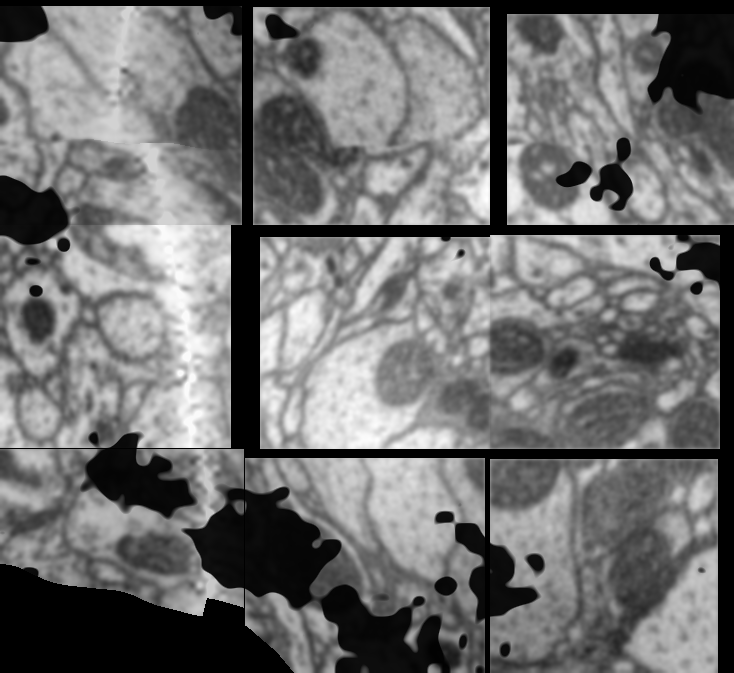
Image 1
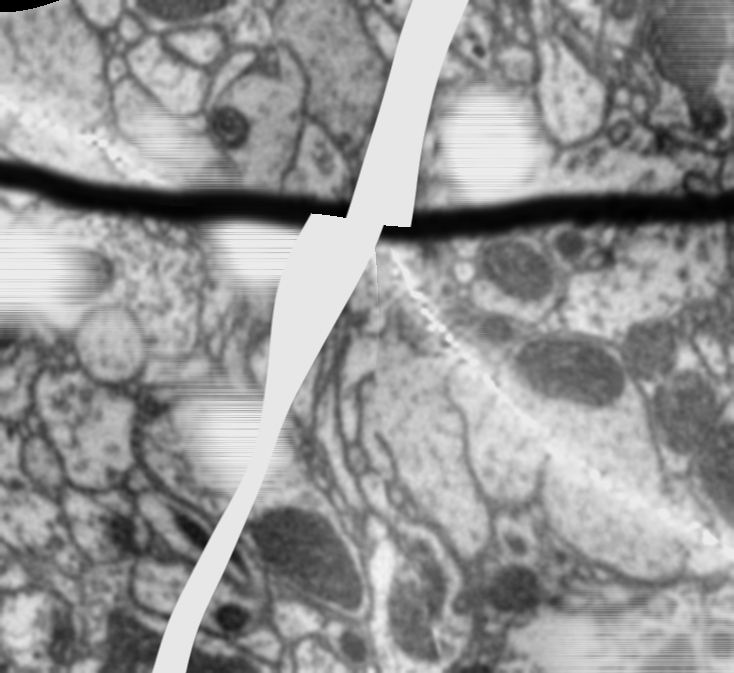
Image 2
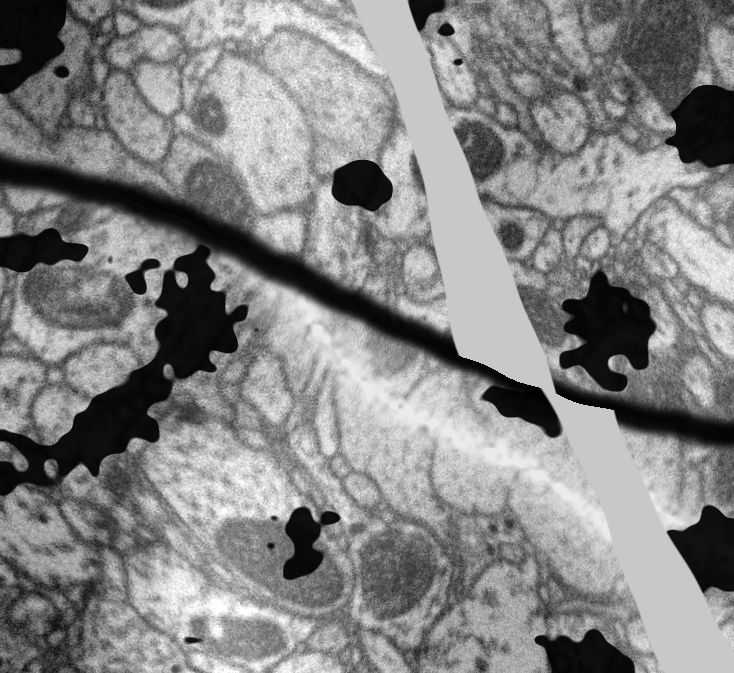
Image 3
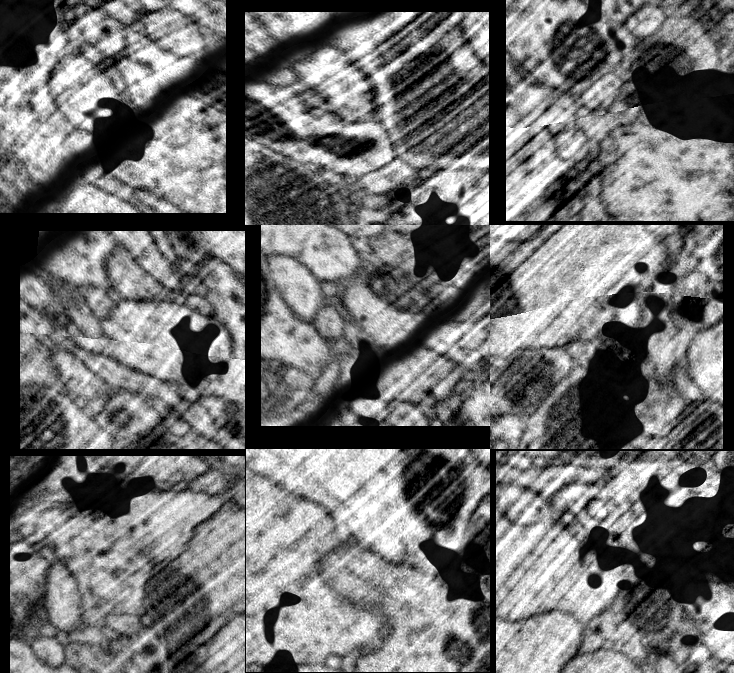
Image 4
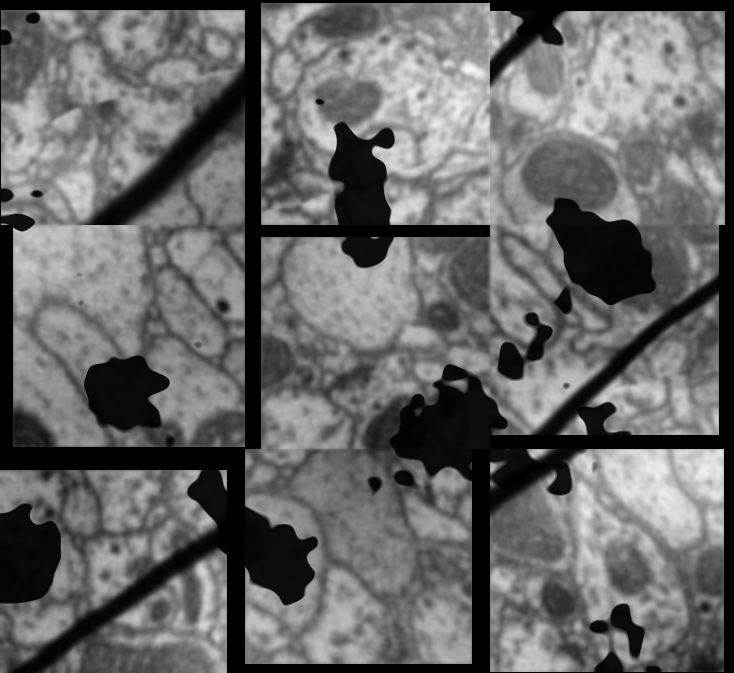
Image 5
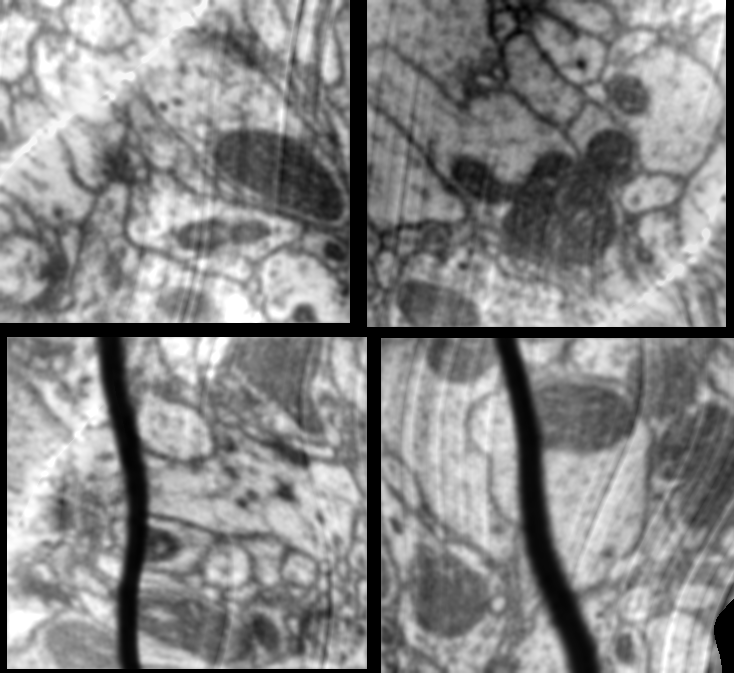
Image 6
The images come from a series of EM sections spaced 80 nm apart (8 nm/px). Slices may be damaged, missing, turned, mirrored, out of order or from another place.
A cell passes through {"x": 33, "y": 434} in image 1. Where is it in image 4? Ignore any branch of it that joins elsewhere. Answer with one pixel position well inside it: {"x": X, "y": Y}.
{"x": 176, "y": 33}

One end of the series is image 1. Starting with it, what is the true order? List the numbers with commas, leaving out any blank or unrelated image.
1, 3, 6, 2, 5, 4

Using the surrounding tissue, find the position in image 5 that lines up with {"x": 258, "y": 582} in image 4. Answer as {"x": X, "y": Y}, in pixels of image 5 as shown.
{"x": 70, "y": 254}

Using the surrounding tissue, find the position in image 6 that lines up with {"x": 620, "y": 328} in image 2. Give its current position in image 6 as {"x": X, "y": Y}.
{"x": 633, "y": 368}

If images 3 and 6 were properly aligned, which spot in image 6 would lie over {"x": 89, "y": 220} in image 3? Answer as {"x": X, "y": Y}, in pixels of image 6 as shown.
{"x": 446, "y": 241}

